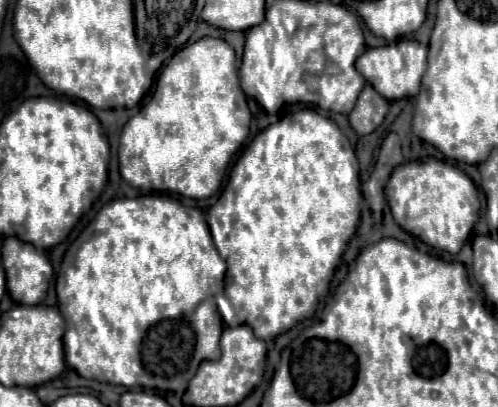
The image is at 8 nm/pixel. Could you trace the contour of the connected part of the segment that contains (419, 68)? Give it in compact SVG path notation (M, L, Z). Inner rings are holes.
M403 40L403 42L387 44L381 48L367 48L357 58L355 68L387 100L417 96L419 86L421 86L421 76L427 70L427 46L419 44L417 40Z

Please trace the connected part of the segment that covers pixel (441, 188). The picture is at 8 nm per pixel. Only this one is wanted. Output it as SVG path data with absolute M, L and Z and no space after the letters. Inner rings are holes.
M415 160L397 166L385 188L393 218L409 234L421 238L433 248L457 254L465 240L469 238L477 214L471 200L477 198L477 188L473 180L459 168L445 164L441 160Z

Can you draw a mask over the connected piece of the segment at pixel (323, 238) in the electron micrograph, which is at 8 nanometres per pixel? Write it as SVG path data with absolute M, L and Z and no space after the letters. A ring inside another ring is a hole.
M303 108L267 126L245 148L231 170L229 184L209 212L219 222L221 232L231 232L225 296L233 304L239 320L251 326L261 340L273 340L291 330L297 322L315 312L359 224L361 182L345 152L343 132L331 118L311 108Z

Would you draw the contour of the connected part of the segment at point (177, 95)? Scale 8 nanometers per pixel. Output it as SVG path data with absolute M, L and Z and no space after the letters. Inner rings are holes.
M201 38L169 60L157 78L151 102L123 126L121 176L139 190L209 198L221 188L231 158L245 144L249 122L251 112L239 86L233 48L219 38Z

